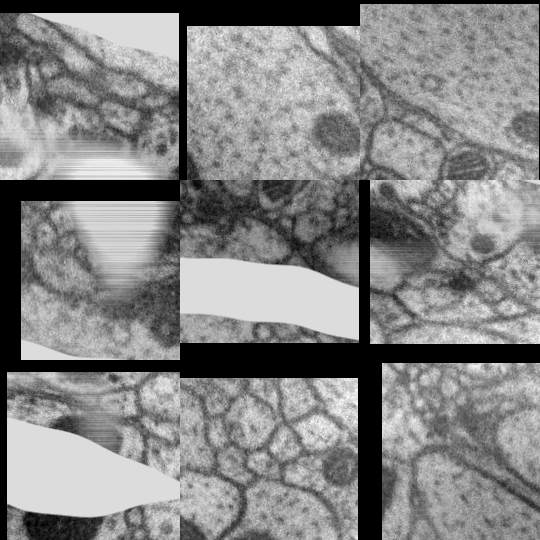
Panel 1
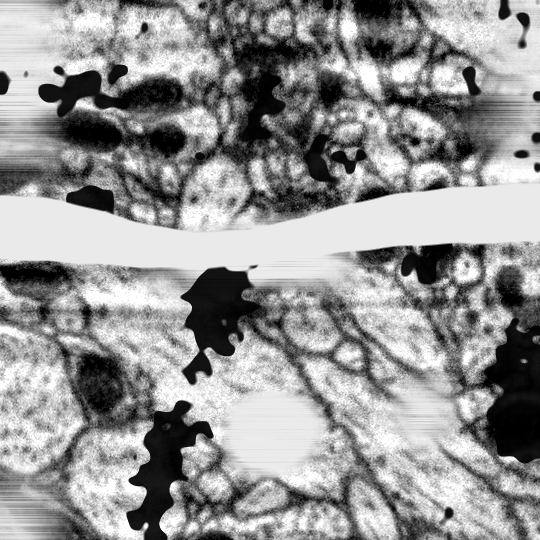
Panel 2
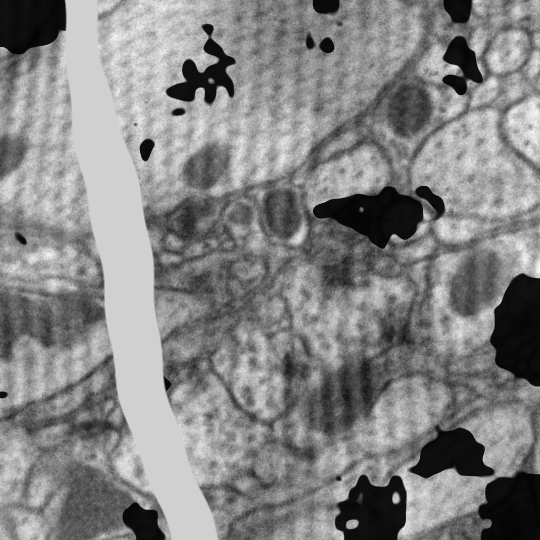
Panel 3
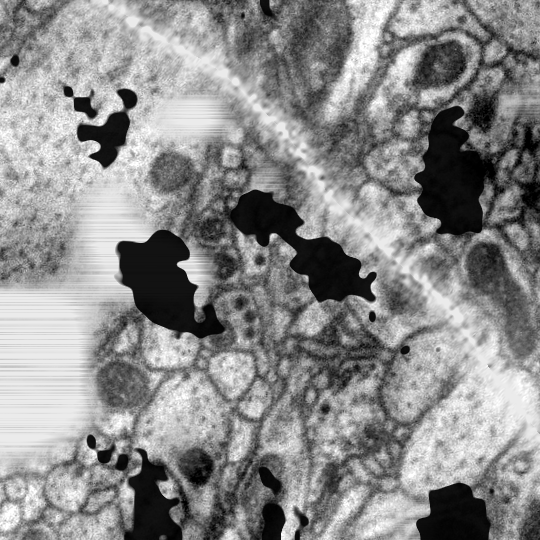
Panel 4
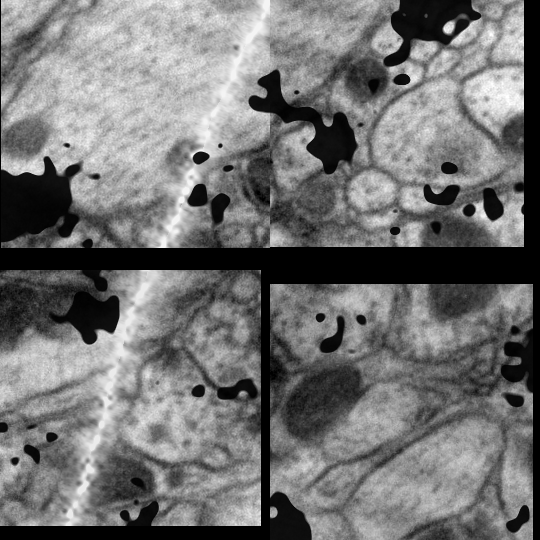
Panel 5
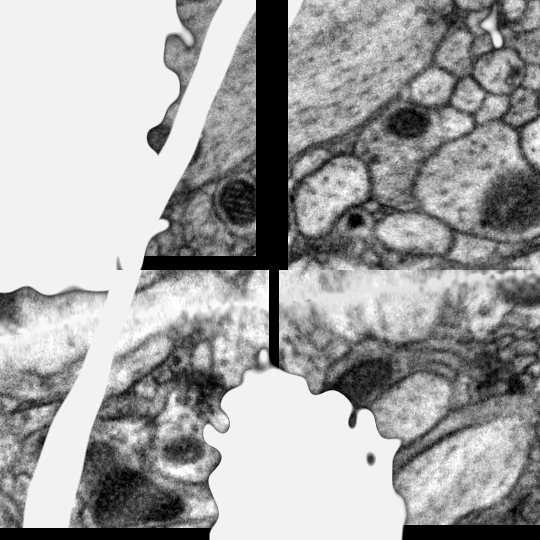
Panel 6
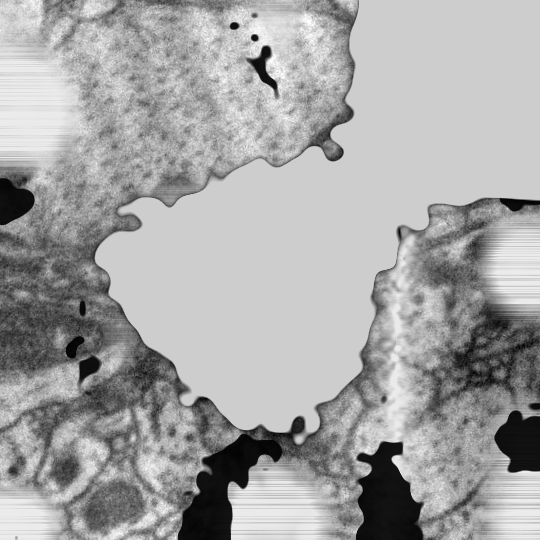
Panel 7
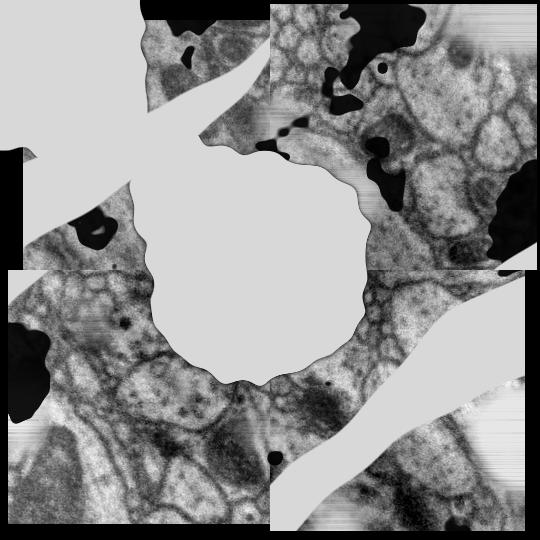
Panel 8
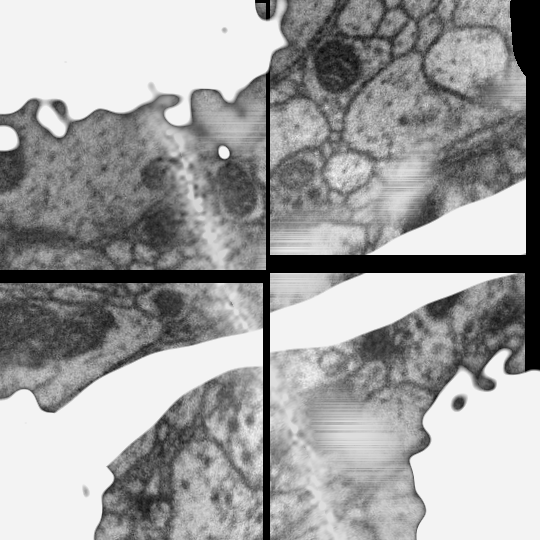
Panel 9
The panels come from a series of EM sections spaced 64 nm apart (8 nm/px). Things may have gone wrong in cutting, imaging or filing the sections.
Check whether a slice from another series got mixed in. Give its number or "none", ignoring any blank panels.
2

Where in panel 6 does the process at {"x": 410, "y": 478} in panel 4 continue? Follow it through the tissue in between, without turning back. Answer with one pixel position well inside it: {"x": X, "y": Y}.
{"x": 468, "y": 472}

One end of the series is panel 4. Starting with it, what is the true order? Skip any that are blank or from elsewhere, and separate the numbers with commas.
4, 7, 8, 9, 3, 5, 1, 6

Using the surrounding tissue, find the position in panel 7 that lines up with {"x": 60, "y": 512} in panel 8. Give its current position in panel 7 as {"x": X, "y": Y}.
{"x": 30, "y": 345}

